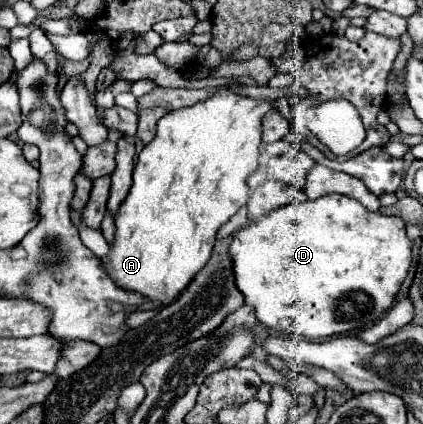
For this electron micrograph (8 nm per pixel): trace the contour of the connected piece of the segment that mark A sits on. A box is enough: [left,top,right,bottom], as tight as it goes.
[100,82,274,310]

